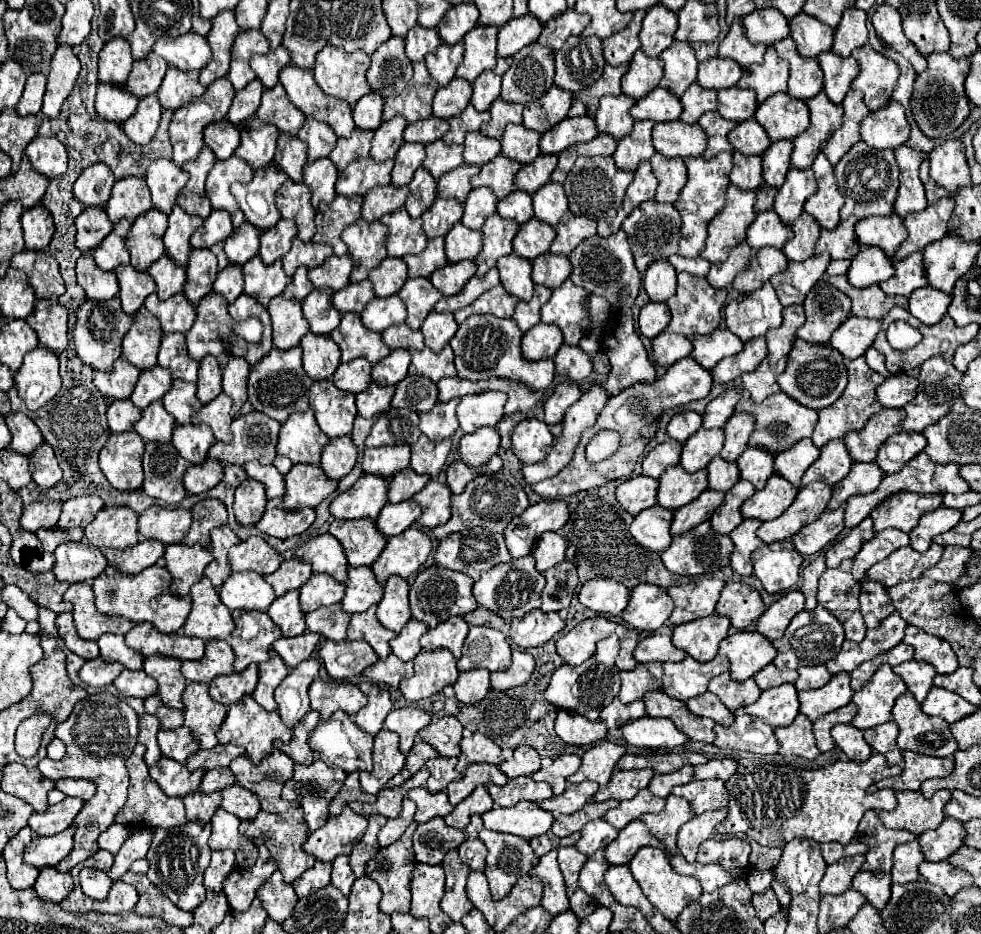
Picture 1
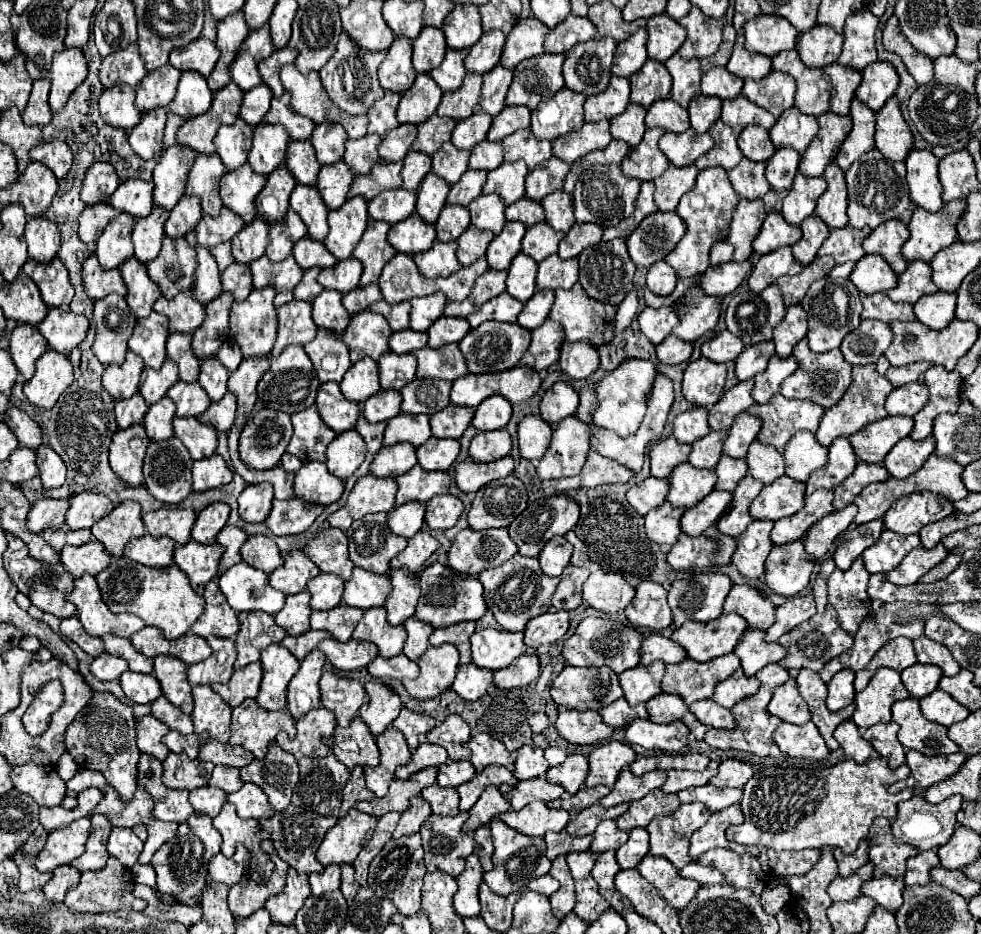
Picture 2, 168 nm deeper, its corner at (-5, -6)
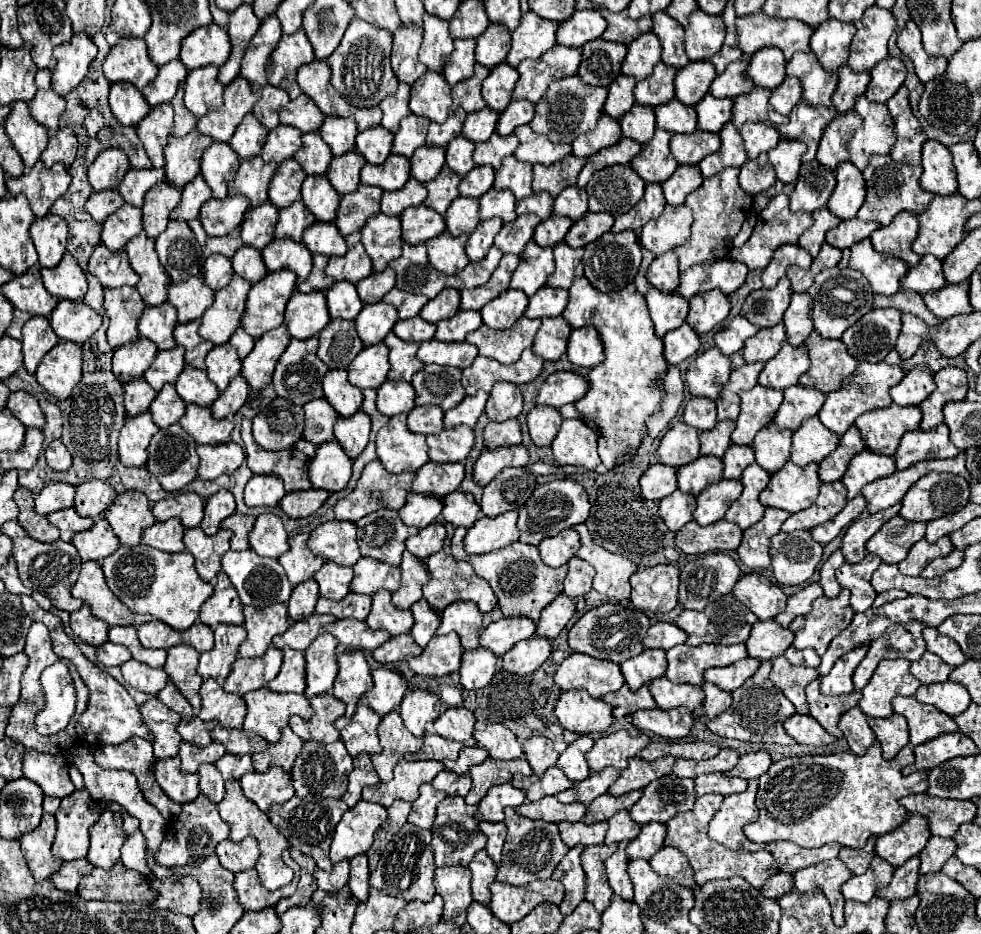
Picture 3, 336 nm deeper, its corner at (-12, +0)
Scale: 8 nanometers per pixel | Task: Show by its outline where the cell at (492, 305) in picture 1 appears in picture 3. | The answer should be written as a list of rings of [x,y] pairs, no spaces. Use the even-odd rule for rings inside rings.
[[[508,289],[500,297],[492,299],[484,309],[480,309],[482,319],[492,329],[508,329],[512,327],[526,311],[528,297],[518,289]]]

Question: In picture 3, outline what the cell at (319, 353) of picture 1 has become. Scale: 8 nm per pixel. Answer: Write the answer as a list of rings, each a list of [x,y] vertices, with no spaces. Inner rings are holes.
[[[332,319],[320,331],[318,337],[320,337],[318,357],[330,369],[344,369],[344,367],[348,367],[350,361],[364,347],[364,345],[360,345],[360,337],[356,333],[354,321],[346,321],[346,319]]]

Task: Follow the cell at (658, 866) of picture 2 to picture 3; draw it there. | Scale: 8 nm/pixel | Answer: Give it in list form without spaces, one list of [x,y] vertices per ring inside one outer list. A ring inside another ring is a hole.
[[[662,847],[650,859],[650,865],[656,873],[672,877],[676,883],[680,883],[684,887],[696,887],[694,871],[692,871],[688,859],[684,857],[684,853],[680,853],[676,847]]]

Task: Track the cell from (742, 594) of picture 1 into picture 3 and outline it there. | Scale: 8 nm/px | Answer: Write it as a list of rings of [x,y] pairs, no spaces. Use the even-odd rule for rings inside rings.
[[[760,573],[742,575],[732,591],[758,619],[774,619],[786,607],[786,593]]]

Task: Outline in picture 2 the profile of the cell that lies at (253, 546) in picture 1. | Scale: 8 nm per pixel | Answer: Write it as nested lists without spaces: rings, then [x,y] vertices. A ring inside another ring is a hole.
[[[265,535],[249,537],[241,547],[241,557],[247,565],[261,569],[265,575],[271,575],[283,563],[283,557],[279,555],[275,541]]]

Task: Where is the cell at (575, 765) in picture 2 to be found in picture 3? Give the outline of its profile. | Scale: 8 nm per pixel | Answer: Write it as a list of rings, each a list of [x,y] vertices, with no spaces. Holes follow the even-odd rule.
[[[582,735],[574,743],[570,743],[566,747],[566,751],[560,755],[556,765],[566,773],[566,777],[570,781],[578,783],[578,781],[584,781],[590,775],[588,763],[586,763],[586,753],[592,749],[592,745],[594,745],[592,737]]]

